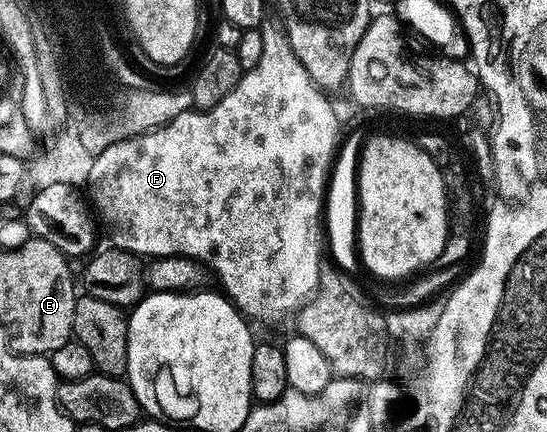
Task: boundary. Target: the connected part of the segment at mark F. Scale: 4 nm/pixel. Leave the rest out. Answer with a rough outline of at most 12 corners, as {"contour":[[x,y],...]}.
{"contour":[[285,32],[93,156],[119,251],[247,320],[317,295],[338,115]]}

